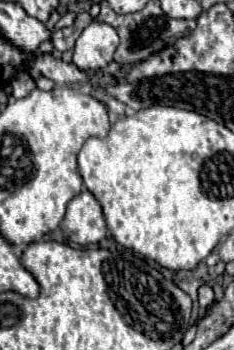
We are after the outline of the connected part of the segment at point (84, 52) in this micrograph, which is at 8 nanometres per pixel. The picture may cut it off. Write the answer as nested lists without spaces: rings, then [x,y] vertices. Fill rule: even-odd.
[[[94,21],[76,39],[72,63],[82,71],[106,67],[114,57],[118,41],[118,33],[110,25]]]

